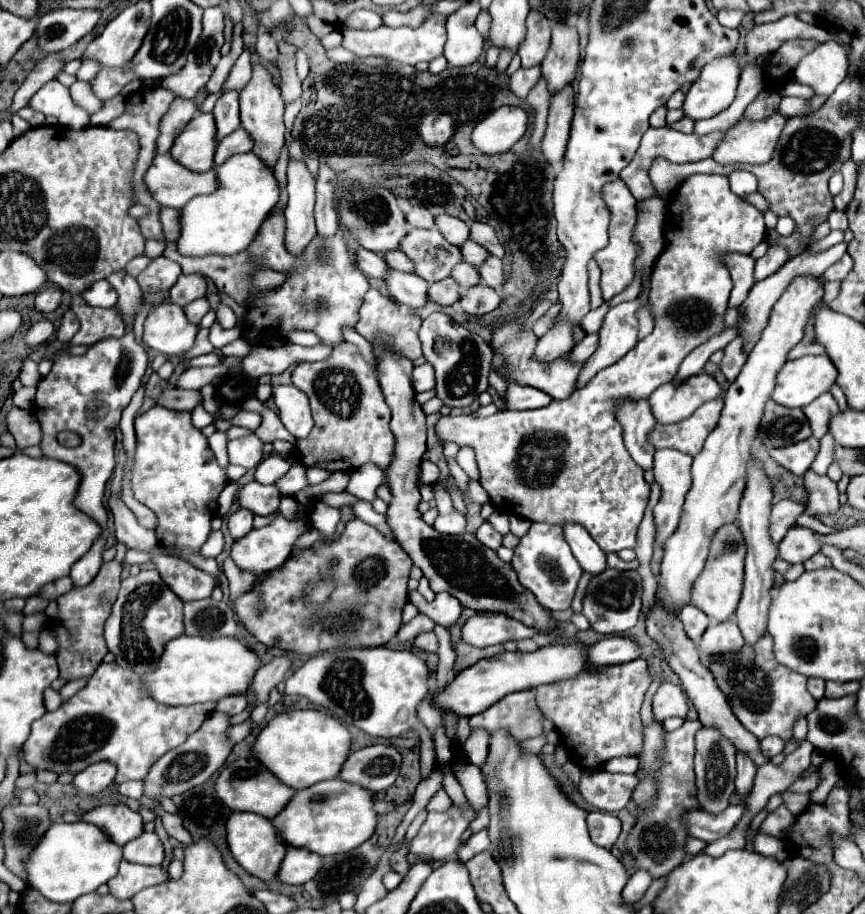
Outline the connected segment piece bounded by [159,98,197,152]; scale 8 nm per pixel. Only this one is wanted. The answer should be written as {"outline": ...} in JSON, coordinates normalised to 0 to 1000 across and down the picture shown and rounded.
{"outline":[[[202,107],[198,112],[198,118],[193,120],[193,127],[188,127],[184,136],[184,166],[195,166],[202,149],[214,140],[214,136],[225,127],[228,116],[223,109]]]}

